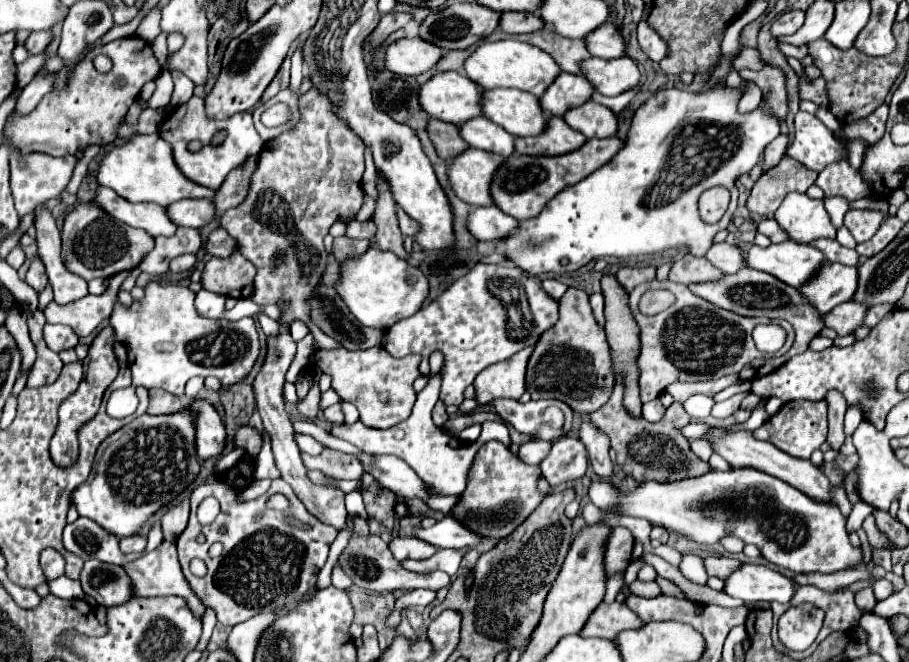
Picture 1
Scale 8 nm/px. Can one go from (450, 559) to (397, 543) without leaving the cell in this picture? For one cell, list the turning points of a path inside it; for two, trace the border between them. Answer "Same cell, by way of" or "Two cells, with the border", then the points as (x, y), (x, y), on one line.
Two cells, with the border (401, 563), (405, 559), (417, 561), (427, 560), (429, 557), (432, 557), (433, 553), (436, 553), (439, 549)

